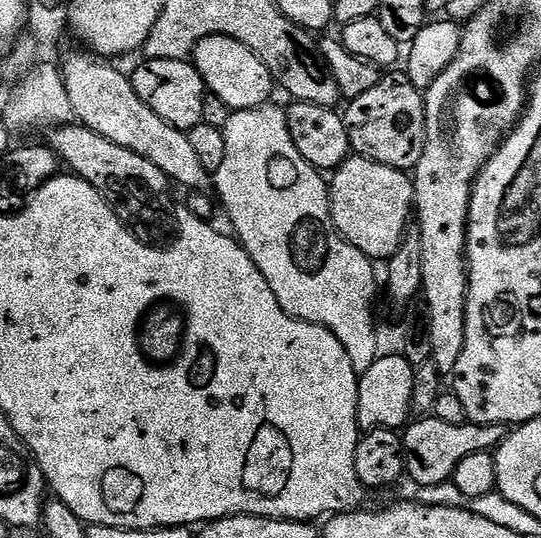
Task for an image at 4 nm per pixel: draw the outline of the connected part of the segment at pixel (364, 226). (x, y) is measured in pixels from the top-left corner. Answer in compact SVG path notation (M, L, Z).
M353 155L335 170L332 177L328 182L329 210L341 238L363 251L363 255L374 262L388 262L395 251L399 251L405 239L405 231L411 225L415 202L410 174Z

